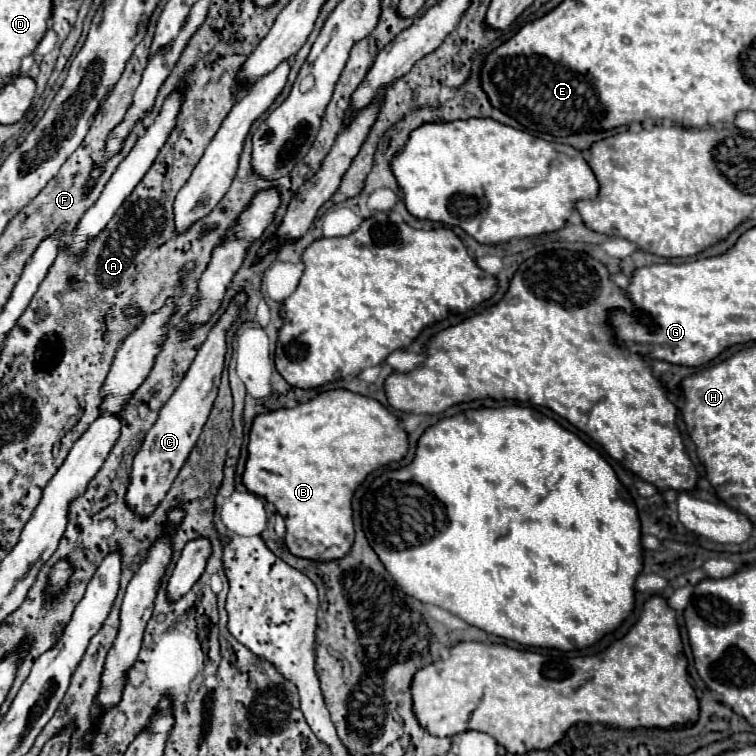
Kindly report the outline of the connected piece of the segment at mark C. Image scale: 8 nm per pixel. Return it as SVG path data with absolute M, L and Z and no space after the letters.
M238 293L230 301L228 309L224 311L220 321L210 331L204 345L198 349L198 355L196 355L194 363L190 365L188 373L184 375L180 387L172 393L168 403L160 409L160 415L156 419L156 423L146 433L146 437L144 437L144 441L142 441L134 461L132 461L130 483L128 483L126 497L124 497L126 505L132 507L136 517L148 517L156 509L156 505L164 499L170 485L174 483L180 467L188 459L192 447L196 445L198 435L200 435L200 431L202 431L202 427L208 419L208 413L212 409L212 403L216 399L218 385L220 385L220 375L222 375L224 355L226 355L226 331L238 319L238 313L240 313L238 309L244 303L246 303L244 293Z

